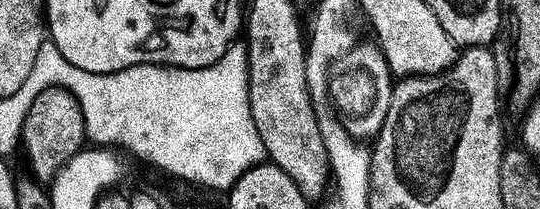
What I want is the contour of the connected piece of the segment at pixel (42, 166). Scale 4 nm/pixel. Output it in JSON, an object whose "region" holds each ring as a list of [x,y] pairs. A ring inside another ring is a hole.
{"region":[[[56,88],[42,93],[33,104],[32,111],[25,120],[21,150],[23,154],[27,153],[27,162],[31,165],[30,173],[34,180],[51,184],[62,167],[84,151],[87,141],[85,116],[74,94]]]}

